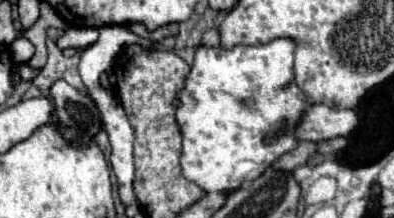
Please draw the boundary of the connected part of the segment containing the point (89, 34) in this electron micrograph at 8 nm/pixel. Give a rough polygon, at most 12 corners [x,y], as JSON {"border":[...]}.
{"border":[[66,28],[58,48],[86,48],[98,40],[98,28]]}

